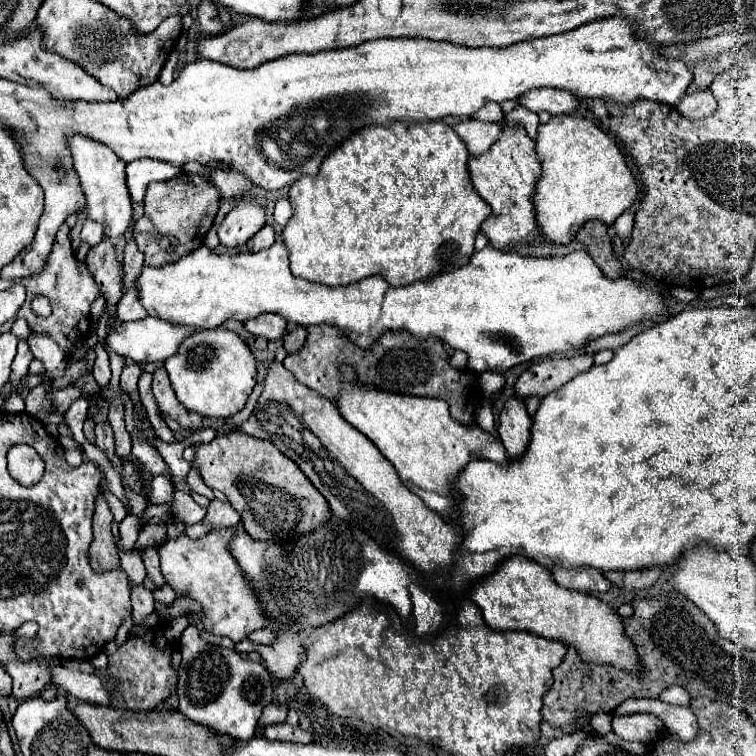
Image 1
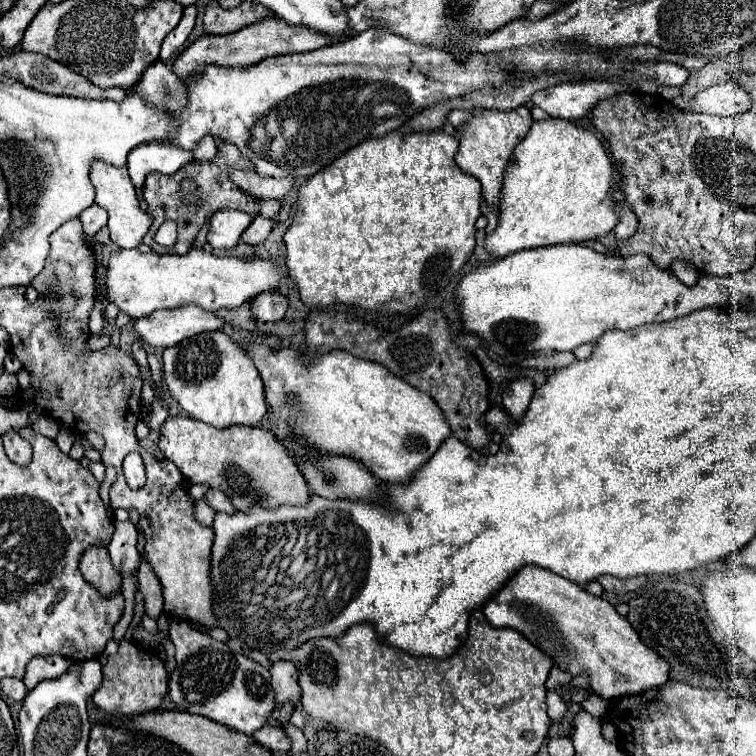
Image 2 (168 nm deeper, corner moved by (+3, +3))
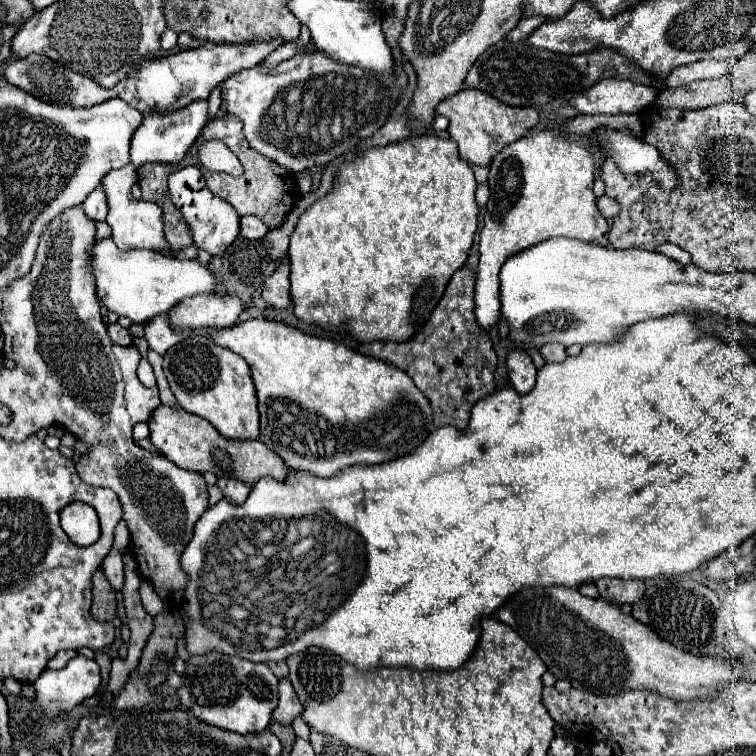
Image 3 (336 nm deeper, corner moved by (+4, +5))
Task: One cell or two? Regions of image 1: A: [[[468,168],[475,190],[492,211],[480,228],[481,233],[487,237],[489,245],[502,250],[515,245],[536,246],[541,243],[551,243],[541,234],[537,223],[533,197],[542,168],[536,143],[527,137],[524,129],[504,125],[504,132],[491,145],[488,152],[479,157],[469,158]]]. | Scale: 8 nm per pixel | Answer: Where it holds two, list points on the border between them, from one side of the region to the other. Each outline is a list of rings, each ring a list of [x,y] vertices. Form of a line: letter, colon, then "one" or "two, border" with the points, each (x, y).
A: one

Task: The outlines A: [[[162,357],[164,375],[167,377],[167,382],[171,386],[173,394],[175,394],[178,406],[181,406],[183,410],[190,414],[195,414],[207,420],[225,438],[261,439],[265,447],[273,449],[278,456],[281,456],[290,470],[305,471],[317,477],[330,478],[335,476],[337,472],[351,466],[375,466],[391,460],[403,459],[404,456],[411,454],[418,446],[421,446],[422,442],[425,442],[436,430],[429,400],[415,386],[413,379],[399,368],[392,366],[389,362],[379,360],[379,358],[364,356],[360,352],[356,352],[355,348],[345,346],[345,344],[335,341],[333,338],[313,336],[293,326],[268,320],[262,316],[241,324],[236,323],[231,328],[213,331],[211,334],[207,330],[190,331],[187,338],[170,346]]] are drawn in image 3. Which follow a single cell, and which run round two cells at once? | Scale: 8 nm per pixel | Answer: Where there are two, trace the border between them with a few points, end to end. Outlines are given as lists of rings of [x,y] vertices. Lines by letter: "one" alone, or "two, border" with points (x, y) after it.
A: two, border (211, 334), (211, 338), (218, 345), (234, 351), (248, 365), (255, 385), (259, 438)

